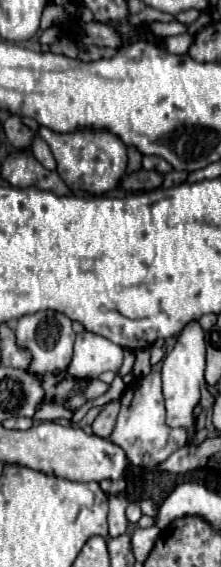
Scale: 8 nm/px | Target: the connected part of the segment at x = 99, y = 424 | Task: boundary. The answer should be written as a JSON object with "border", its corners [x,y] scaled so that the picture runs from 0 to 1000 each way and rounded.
{"border":[[[502,705],[493,713],[475,713],[466,723],[439,730],[439,737],[421,741],[421,762],[457,772],[493,772],[511,751],[520,751],[529,727],[538,727],[538,705]]]}

